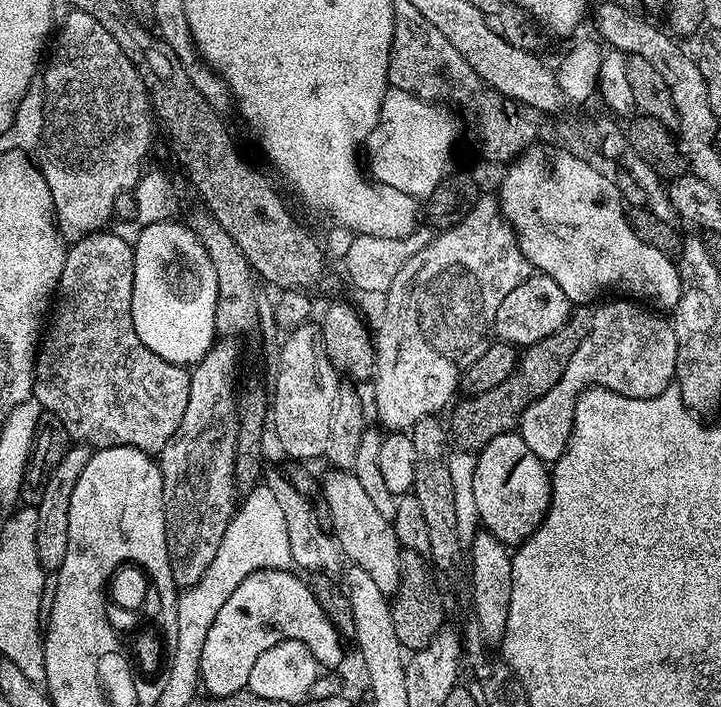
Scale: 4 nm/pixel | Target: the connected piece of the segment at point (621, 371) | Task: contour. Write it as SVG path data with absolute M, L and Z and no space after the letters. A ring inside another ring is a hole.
M612 298L609 304L598 307L592 313L592 325L590 334L574 350L574 358L562 370L562 378L554 382L546 394L542 394L520 416L518 431L522 442L538 454L538 458L545 462L554 462L563 454L572 436L572 423L574 422L574 410L576 399L588 389L589 386L597 388L609 388L623 396L638 398L639 396L660 396L662 390L666 390L676 379L676 359L678 358L678 342L671 323L663 315L641 306L628 298Z

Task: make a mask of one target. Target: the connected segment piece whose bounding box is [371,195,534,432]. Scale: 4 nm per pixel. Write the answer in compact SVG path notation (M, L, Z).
M495 195L484 196L480 201L477 199L471 210L468 211L468 216L462 218L462 222L458 222L458 226L443 229L422 250L418 250L418 254L414 254L414 258L405 262L402 270L398 270L398 274L394 274L394 282L390 282L387 293L383 297L383 300L385 299L384 313L380 316L380 325L374 328L376 363L374 365L374 379L371 384L373 383L372 396L376 399L376 416L380 419L381 425L379 424L379 427L381 429L388 432L411 430L423 416L440 414L444 407L447 409L453 403L452 395L457 395L460 376L471 364L478 362L478 358L482 358L482 354L488 349L490 337L493 335L494 314L498 314L498 306L502 306L506 294L510 294L510 290L514 290L514 286L522 286L522 282L526 282L526 278L533 275L533 272L532 263L522 254L520 244L516 240L516 231L500 213L500 201Z

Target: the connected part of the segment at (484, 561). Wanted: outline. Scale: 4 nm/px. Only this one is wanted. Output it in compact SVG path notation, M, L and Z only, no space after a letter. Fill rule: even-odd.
M479 529L468 548L468 574L472 576L472 602L474 622L479 626L486 644L499 645L507 637L510 597L513 590L513 564L511 551L507 545L494 538L487 529Z

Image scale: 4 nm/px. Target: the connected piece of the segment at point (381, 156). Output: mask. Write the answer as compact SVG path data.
M389 87L378 122L366 141L366 168L375 183L402 190L402 194L427 198L434 186L449 175L453 167L452 147L456 144L456 120L444 108L447 107Z

